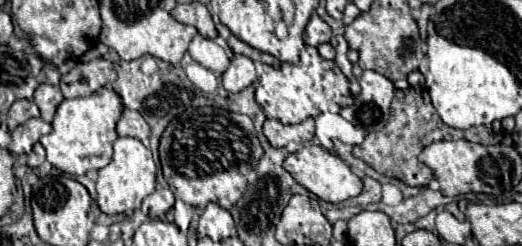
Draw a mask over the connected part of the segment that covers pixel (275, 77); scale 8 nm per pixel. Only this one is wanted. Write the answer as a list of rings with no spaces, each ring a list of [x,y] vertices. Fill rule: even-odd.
[[[305,47],[301,51],[299,63],[295,65],[281,63],[279,69],[265,65],[263,75],[257,81],[255,97],[267,117],[279,119],[281,123],[287,125],[301,123],[307,117],[317,117],[327,109],[331,113],[339,113],[343,107],[353,103],[353,97],[349,95],[349,79],[341,73],[335,61],[321,59],[315,47]]]

